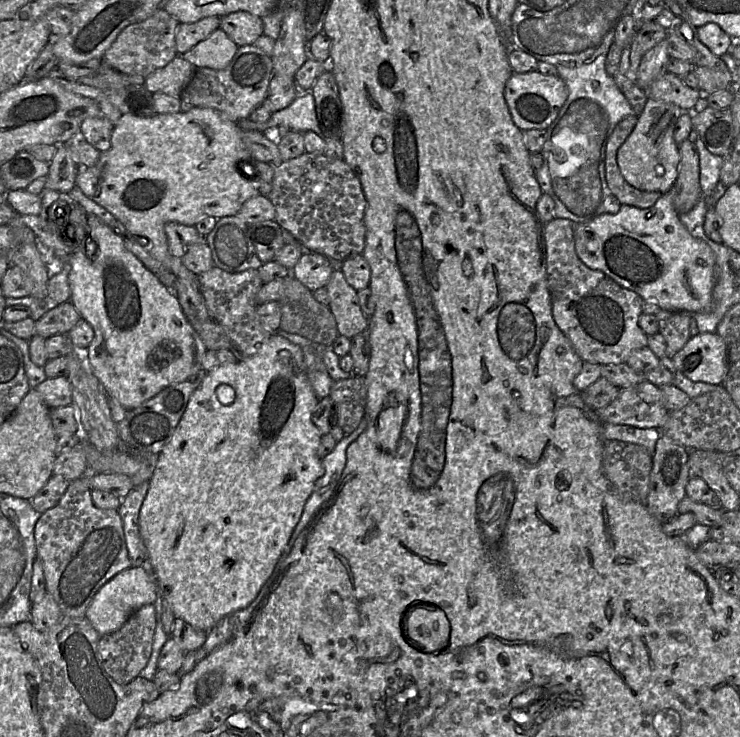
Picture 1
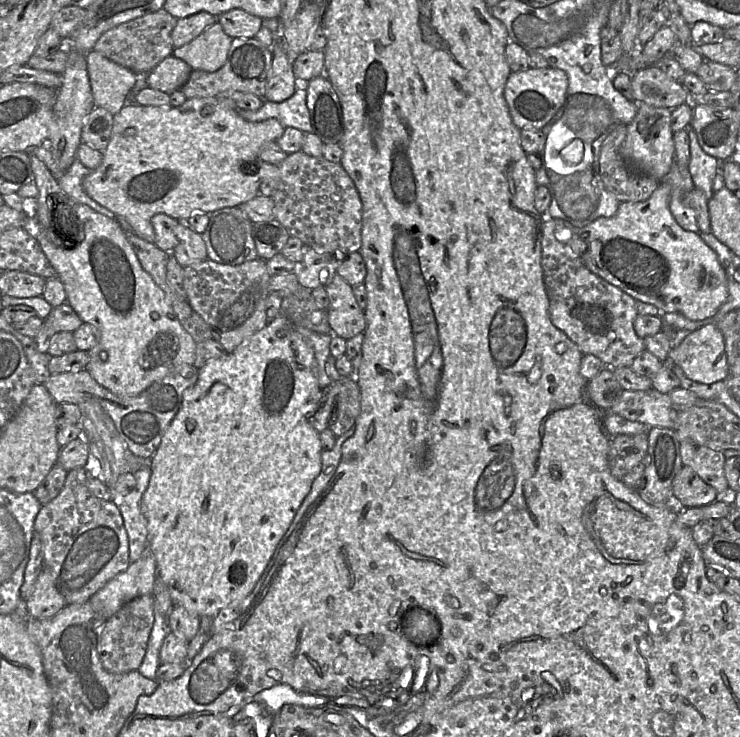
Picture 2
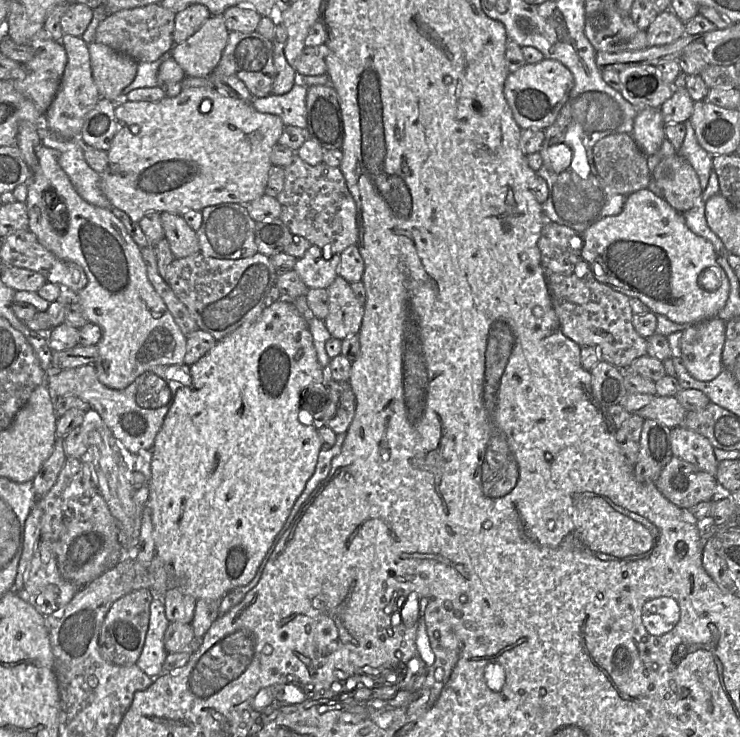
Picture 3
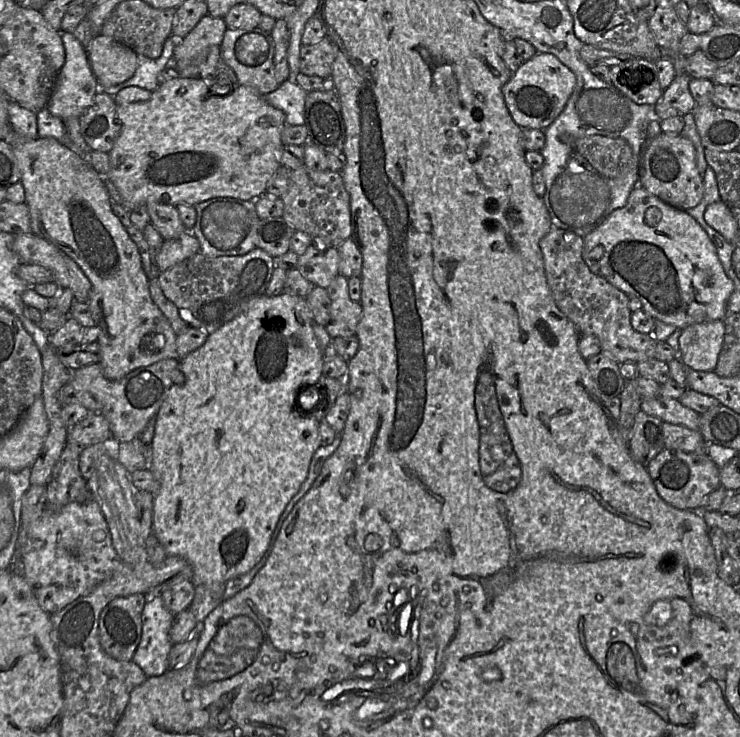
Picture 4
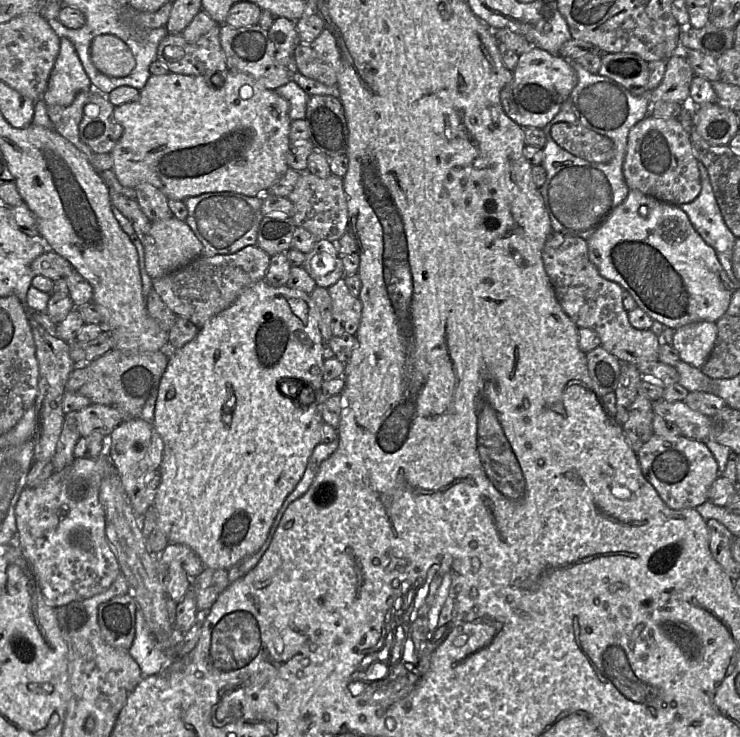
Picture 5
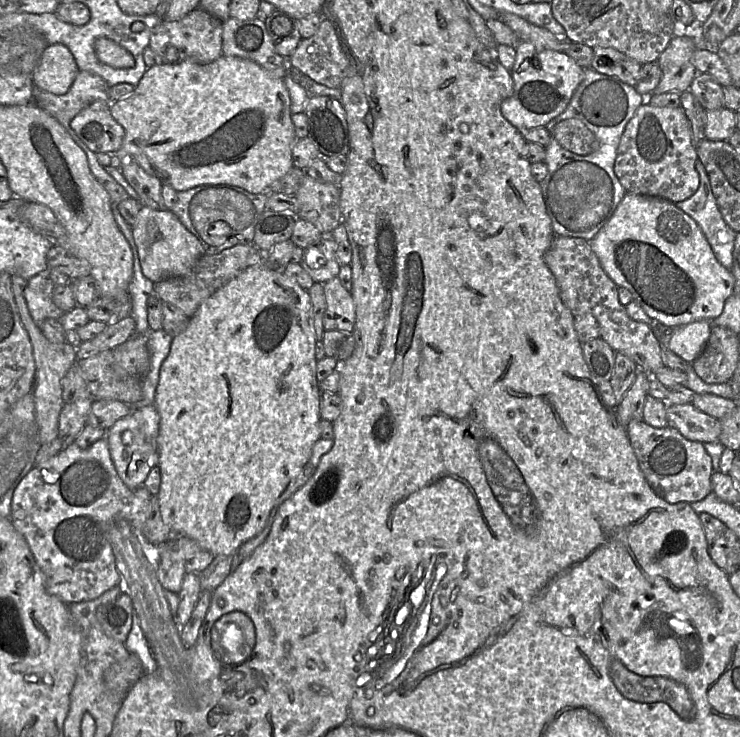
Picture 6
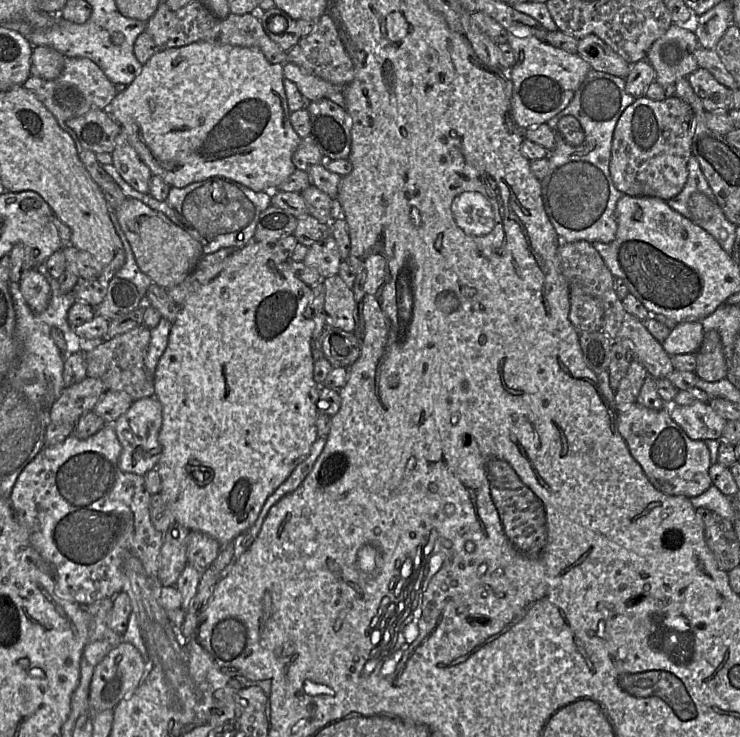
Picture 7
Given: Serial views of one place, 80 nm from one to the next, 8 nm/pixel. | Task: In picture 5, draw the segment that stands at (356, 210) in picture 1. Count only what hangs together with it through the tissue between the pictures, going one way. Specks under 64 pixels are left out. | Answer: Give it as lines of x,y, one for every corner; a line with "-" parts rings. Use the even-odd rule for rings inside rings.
307,170
301,171
294,189
287,196
292,203
291,217
295,226
303,227
318,240
337,241
348,230
347,199
343,179
336,175
319,178

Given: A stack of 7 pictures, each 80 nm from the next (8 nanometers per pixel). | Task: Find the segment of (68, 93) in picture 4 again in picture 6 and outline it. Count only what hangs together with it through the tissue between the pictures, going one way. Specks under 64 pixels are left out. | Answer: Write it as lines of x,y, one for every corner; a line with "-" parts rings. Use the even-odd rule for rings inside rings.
57,43
45,48
31,76
36,89
63,95
70,89
79,71
70,50

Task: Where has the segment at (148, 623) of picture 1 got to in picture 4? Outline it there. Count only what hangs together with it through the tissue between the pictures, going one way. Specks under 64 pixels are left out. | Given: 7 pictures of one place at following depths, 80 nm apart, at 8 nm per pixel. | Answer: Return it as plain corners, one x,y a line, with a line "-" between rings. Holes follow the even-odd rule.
136,593
113,599
99,619
99,641
104,651
120,661
133,659
142,635
146,596

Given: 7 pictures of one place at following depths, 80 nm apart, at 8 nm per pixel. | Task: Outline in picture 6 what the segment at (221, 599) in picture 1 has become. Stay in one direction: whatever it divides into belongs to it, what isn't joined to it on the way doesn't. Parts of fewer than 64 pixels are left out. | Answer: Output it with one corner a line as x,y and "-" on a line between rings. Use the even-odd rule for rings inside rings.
265,257
261,263
248,267
204,301
190,318
187,328
173,337
170,352
160,368
154,402
160,416
157,466
161,472
161,483
156,496
162,518
171,528
173,535
192,538
201,547
214,556
218,556
233,555
241,544
264,529
277,499
309,461
315,442
321,438
320,398
322,392
316,378
316,341
308,290
302,288
284,273
269,269
265,263

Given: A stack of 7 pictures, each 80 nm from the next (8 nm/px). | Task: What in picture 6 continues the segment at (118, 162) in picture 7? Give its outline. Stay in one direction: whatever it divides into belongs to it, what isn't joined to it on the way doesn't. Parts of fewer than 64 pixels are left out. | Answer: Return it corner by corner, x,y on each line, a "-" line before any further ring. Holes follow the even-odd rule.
125,155
119,162
119,169
129,185
139,195
142,205
155,210
167,210
162,200
161,181
148,174
131,155

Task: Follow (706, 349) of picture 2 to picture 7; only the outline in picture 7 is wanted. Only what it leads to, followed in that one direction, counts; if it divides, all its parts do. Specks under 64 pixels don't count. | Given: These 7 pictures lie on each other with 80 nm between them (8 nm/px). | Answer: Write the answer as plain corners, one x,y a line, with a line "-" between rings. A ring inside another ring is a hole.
689,320
676,324
661,343
669,356
696,353
704,338
700,320

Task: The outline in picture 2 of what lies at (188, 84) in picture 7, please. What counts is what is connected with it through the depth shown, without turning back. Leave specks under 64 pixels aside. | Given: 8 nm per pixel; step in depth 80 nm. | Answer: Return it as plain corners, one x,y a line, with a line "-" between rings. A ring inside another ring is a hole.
189,98
180,106
147,106
128,101
122,109
113,115
112,135
108,147
103,151
101,164
93,171
90,171
82,181
85,192
100,205
109,209
117,216
123,217
131,226
132,231
140,238
154,243
155,233
151,219
156,214
167,214
178,221
185,221
195,213
211,213
226,207
241,206
252,200
259,194
261,179
256,170
256,174
248,174
244,171
244,166
256,167
259,161
259,152
264,144
278,140
284,133
285,127
274,118
264,121
252,122
244,119
234,101
230,99
207,98

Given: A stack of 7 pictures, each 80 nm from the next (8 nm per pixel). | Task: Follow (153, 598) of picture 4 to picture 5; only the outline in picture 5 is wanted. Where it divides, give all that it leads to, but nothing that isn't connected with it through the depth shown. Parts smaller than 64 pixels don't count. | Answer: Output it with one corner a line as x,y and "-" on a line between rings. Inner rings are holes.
139,608
135,619
135,637
128,652
138,664
143,676
159,674
169,665
171,657
152,636

